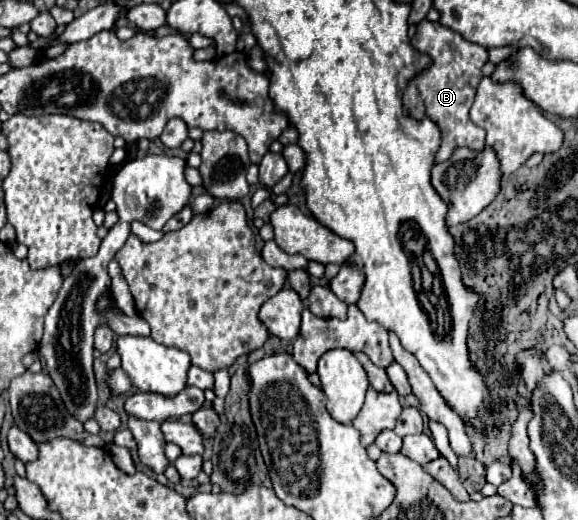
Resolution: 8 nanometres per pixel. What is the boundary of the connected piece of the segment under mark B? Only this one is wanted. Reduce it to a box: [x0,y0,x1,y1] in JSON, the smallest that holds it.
[403,20,487,162]

